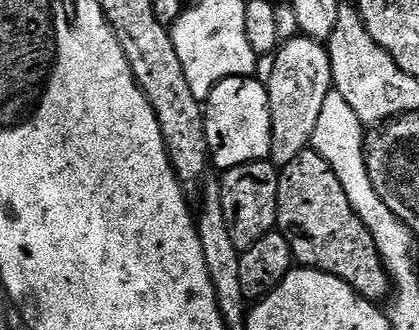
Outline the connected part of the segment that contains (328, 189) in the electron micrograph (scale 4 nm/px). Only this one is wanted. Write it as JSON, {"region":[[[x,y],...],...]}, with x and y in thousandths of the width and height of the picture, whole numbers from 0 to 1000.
{"region":[[[723,455],[675,503],[668,530],[668,579],[690,618],[687,658],[706,679],[706,706],[695,721],[704,794],[723,812],[759,815],[816,842],[885,912],[900,909],[897,900],[912,897],[921,876],[926,882],[931,848],[897,742],[866,697],[831,691],[831,658],[840,642],[811,548],[771,479]]]}

